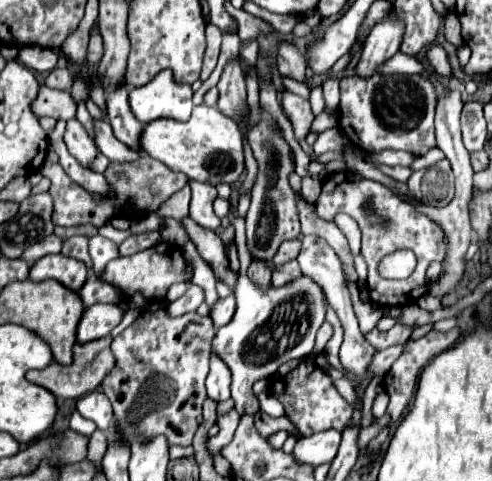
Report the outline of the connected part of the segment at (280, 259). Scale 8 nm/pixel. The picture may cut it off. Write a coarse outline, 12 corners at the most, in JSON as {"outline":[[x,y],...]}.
{"outline":[[288,240],[278,248],[276,266],[296,260],[302,242]]}

